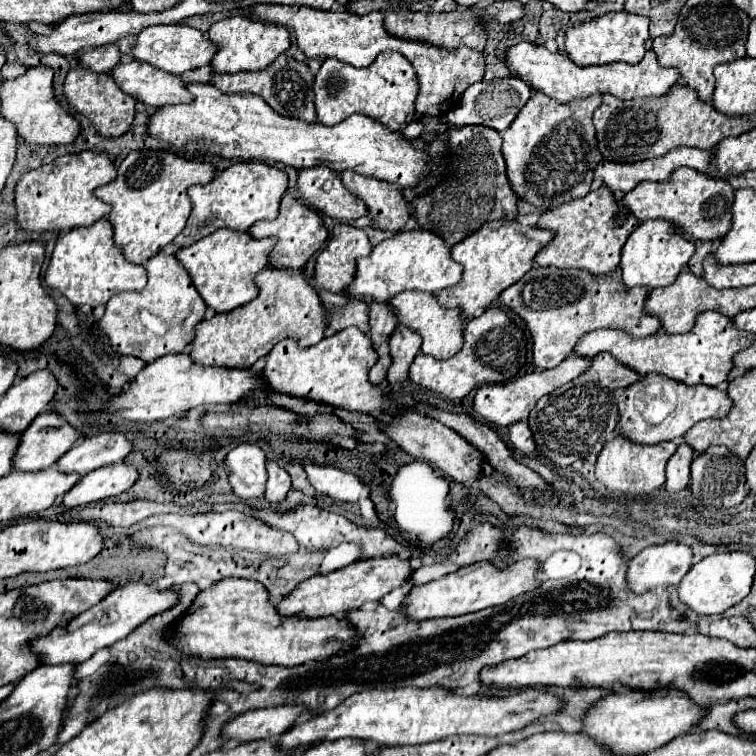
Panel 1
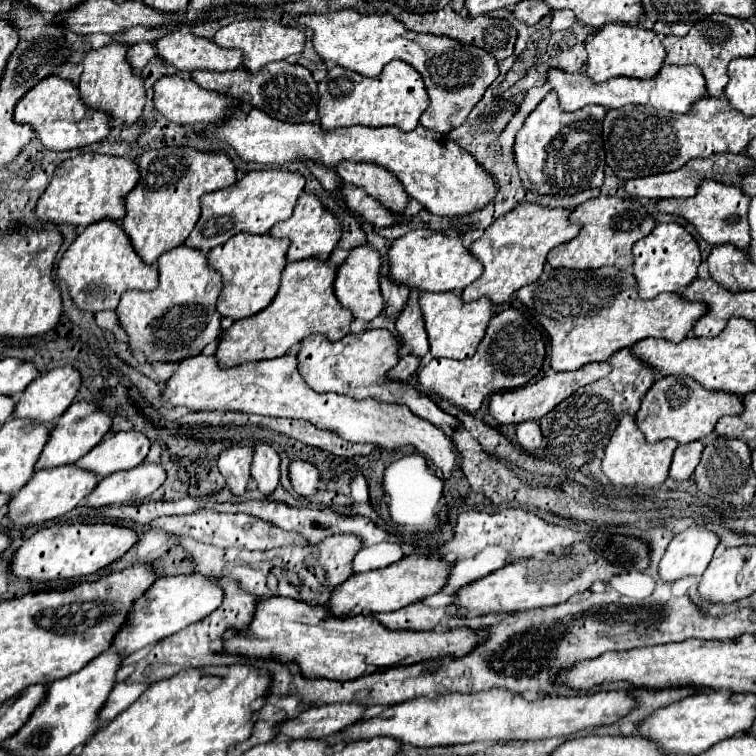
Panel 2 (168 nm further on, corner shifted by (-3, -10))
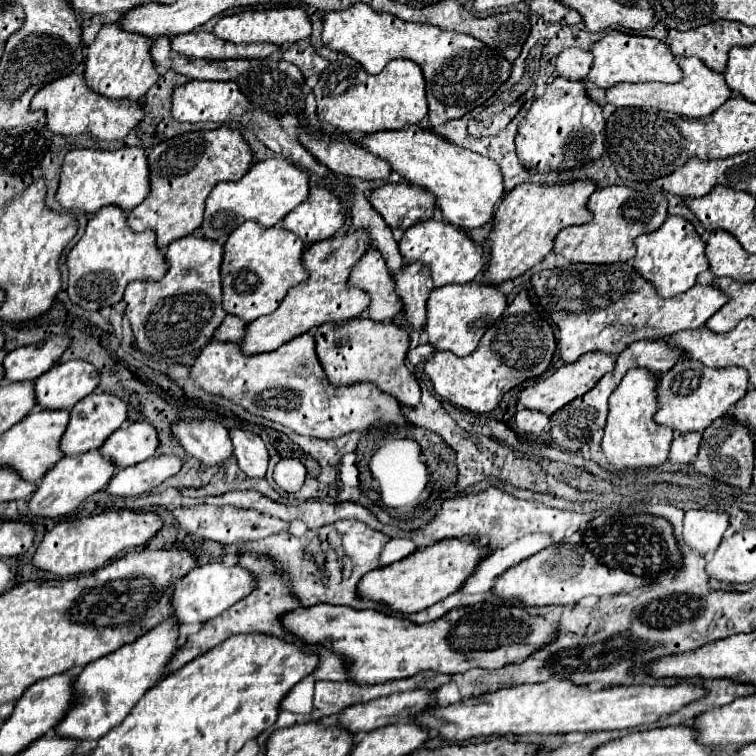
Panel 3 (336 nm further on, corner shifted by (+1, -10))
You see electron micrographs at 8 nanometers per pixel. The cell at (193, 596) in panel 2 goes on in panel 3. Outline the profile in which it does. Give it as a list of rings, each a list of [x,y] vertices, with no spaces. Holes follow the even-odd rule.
[[[220,562],[196,566],[180,578],[180,582],[174,584],[172,594],[172,618],[176,618],[178,624],[192,624],[192,622],[206,622],[218,614],[222,614],[226,608],[242,600],[254,590],[254,578],[248,570],[240,566],[224,566]]]

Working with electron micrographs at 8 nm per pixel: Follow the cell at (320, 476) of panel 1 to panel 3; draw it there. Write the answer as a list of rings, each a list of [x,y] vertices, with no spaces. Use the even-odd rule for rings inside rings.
[[[284,458],[274,468],[274,482],[288,494],[298,492],[304,484],[304,478],[306,478],[306,468],[300,460]]]

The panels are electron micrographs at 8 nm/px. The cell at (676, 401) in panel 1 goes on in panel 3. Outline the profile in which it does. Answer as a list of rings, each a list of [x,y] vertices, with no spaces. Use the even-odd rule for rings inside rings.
[[[680,358],[672,370],[658,380],[658,410],[654,422],[670,426],[676,434],[704,432],[716,418],[722,418],[730,406],[734,406],[748,392],[748,374],[742,368],[714,370],[700,362]]]

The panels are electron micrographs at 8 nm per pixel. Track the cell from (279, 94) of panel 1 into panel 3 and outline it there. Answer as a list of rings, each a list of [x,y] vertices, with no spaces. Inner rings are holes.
[[[158,36],[152,42],[150,56],[154,60],[154,66],[164,72],[164,70],[174,70],[178,74],[184,74],[190,80],[234,80],[242,94],[252,102],[252,106],[268,112],[274,116],[278,122],[288,122],[296,120],[304,112],[304,102],[306,96],[310,94],[304,76],[298,66],[284,62],[284,60],[196,60],[196,58],[186,58],[170,50],[170,38],[168,36]]]

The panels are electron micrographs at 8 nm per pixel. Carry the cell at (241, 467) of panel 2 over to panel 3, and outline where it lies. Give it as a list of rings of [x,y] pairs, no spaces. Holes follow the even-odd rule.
[[[178,422],[172,426],[172,430],[186,452],[196,456],[206,466],[220,468],[226,460],[232,458],[232,440],[228,438],[228,430],[218,422]]]

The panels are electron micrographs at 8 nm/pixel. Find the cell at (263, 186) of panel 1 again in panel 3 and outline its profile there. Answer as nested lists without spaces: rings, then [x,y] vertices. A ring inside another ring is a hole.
[[[268,158],[264,162],[252,164],[238,182],[218,182],[218,186],[210,192],[206,198],[200,234],[208,240],[224,244],[224,240],[246,220],[254,220],[264,228],[272,228],[300,202],[304,202],[304,198],[308,198],[308,188],[308,172],[290,164],[286,158]]]

